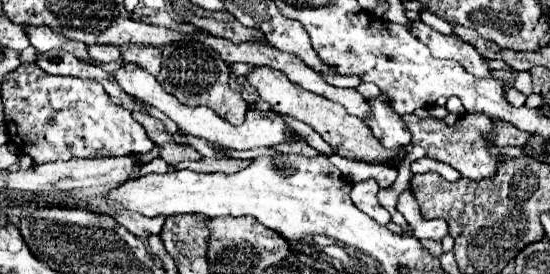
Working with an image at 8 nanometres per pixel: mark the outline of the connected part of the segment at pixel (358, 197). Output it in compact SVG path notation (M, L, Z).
M363 180L363 182L355 182L353 190L351 190L351 200L353 204L365 212L369 218L373 218L377 224L389 224L391 216L389 212L379 204L377 200L377 192L379 186L375 180Z

